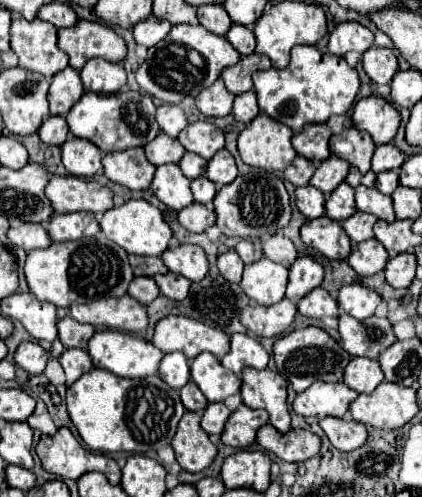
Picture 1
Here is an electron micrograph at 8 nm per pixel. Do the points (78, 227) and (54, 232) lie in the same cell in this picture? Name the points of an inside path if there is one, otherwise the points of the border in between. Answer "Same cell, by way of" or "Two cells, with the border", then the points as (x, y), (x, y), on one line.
Same cell, by way of (65, 235)

